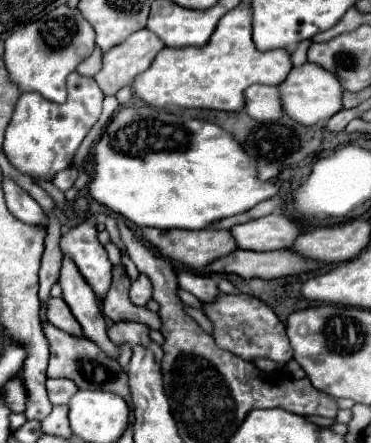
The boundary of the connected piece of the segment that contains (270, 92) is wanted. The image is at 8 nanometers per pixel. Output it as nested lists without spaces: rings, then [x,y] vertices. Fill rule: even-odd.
[[[251,85],[245,91],[247,105],[245,111],[255,119],[255,121],[275,121],[283,115],[283,103],[281,103],[281,93],[277,87],[267,87],[267,85]]]

